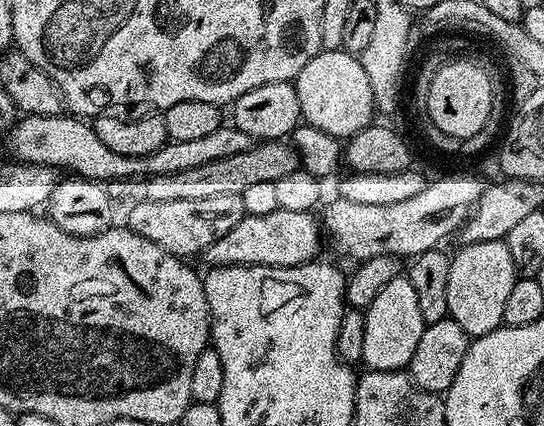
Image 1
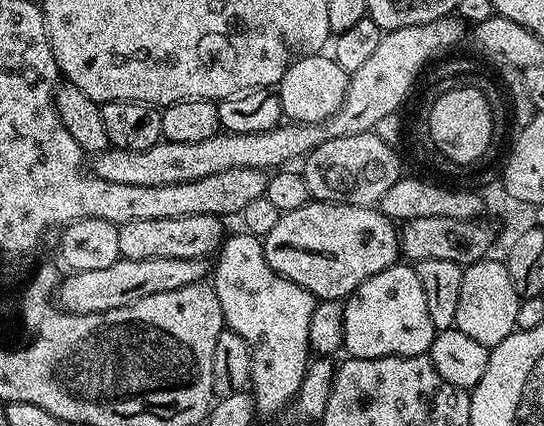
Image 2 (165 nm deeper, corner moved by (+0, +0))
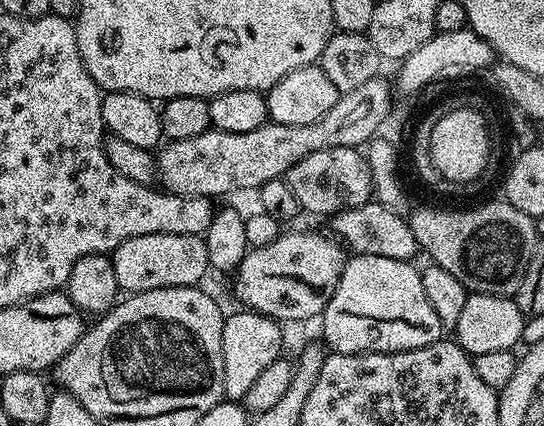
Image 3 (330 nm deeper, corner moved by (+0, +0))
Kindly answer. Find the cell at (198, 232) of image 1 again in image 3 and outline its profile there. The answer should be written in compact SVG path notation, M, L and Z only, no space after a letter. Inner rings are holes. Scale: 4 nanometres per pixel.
M138 234L138 238L126 238L126 242L118 245L110 259L116 287L124 294L159 288L191 288L199 285L200 279L210 272L203 236L190 234Z

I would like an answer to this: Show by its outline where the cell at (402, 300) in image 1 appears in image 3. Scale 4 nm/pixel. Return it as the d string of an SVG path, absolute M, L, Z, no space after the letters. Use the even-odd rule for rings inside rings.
M353 255L345 263L342 278L323 310L323 343L332 352L354 354L355 352L405 352L433 344L434 341L441 339L442 329L438 322L438 314L434 314L434 309L431 308L425 292L422 291L422 278L414 265L415 263L394 258Z

